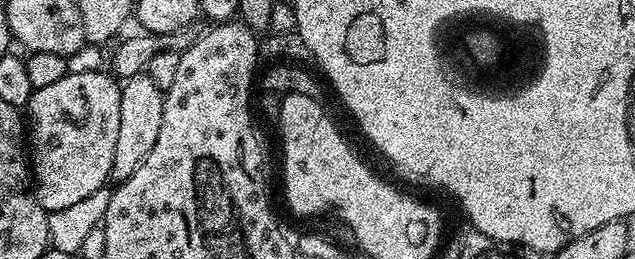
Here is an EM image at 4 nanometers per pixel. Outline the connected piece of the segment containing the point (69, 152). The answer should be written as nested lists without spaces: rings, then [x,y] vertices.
[[[72,70],[54,85],[32,90],[31,99],[27,102],[25,111],[29,116],[29,155],[33,160],[33,190],[37,201],[48,213],[69,209],[69,205],[85,201],[89,193],[104,190],[111,179],[113,145],[117,145],[117,129],[121,126],[121,83],[114,74],[104,71]]]

